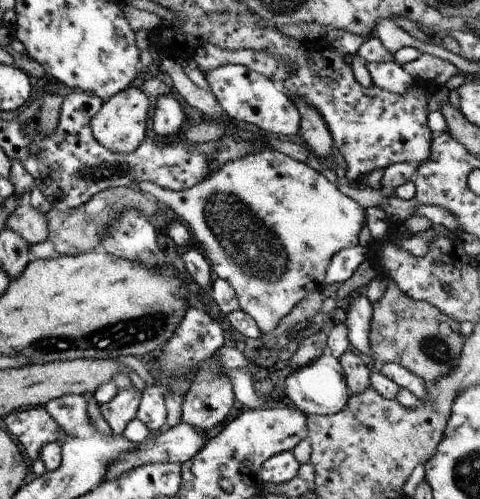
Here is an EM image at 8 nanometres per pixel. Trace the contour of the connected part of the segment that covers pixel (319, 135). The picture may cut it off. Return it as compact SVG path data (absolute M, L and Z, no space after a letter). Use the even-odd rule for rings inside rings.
M292 98L301 115L299 135L319 158L327 158L333 151L333 137L327 128L323 116L305 100L305 98Z

